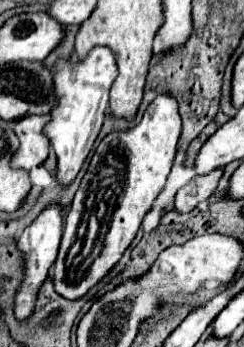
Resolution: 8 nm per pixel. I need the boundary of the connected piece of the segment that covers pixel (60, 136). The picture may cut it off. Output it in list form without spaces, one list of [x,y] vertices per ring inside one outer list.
[[[103,46],[93,48],[83,62],[71,58],[71,60],[59,60],[55,66],[59,70],[53,74],[57,106],[51,110],[51,122],[45,126],[45,134],[51,140],[51,146],[57,154],[57,182],[63,188],[67,188],[81,170],[101,130],[101,124],[105,120],[105,110],[109,106],[109,88],[117,76],[117,66],[113,52]]]

